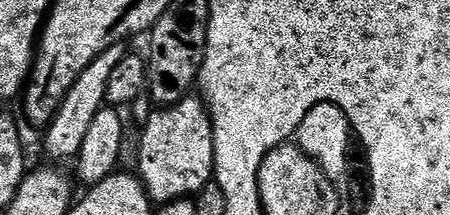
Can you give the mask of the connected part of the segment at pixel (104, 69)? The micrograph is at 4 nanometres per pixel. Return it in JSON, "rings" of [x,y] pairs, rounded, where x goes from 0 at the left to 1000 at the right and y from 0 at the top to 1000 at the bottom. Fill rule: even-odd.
{"rings":[[[260,200],[247,228],[220,247],[220,265],[211,265],[211,284],[202,284],[202,302],[193,302],[193,321],[176,340],[167,395],[153,419],[149,451],[140,451],[131,507],[118,535],[116,563],[104,577],[104,605],[98,614],[102,619],[100,702],[113,735],[160,744],[176,712],[184,651],[193,642],[193,600],[202,586],[211,526],[220,526],[224,502],[236,493],[238,377],[247,363],[256,302],[273,284],[280,247],[280,205]]]}

